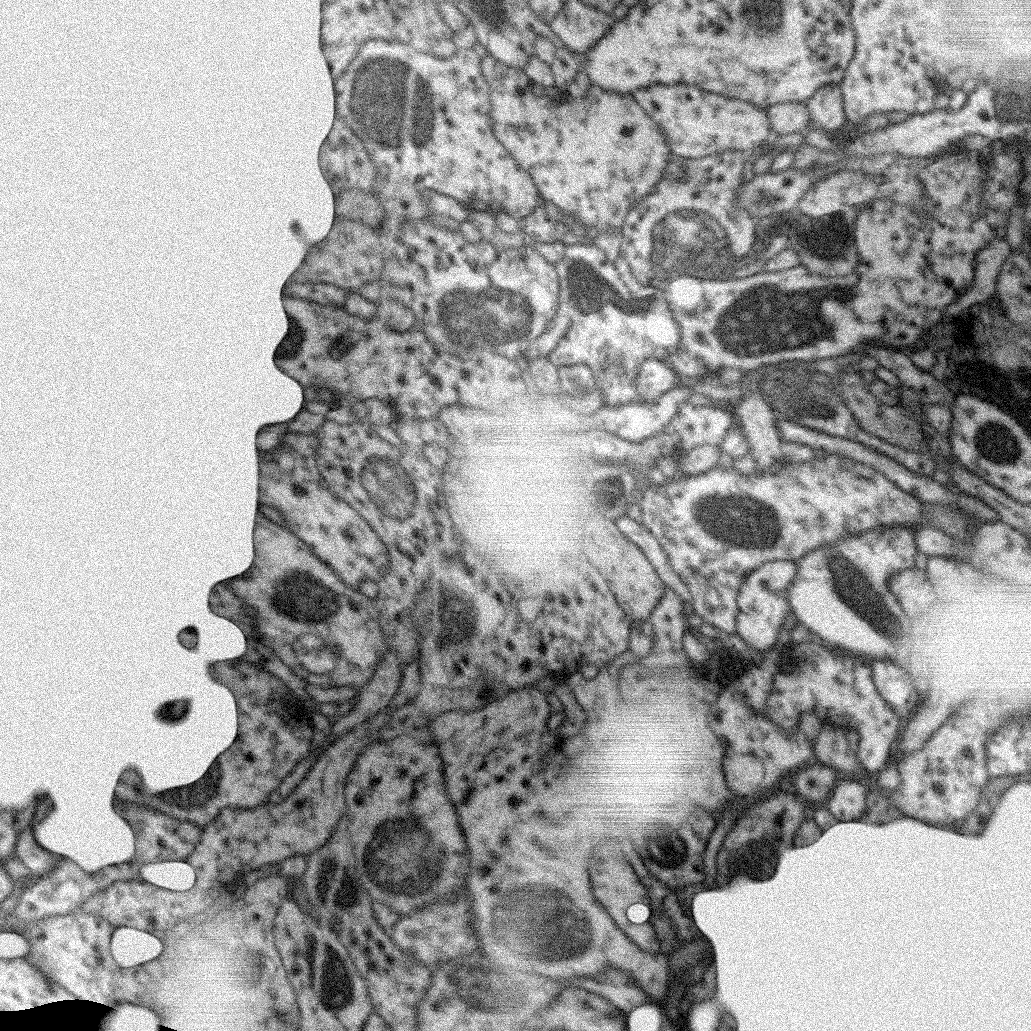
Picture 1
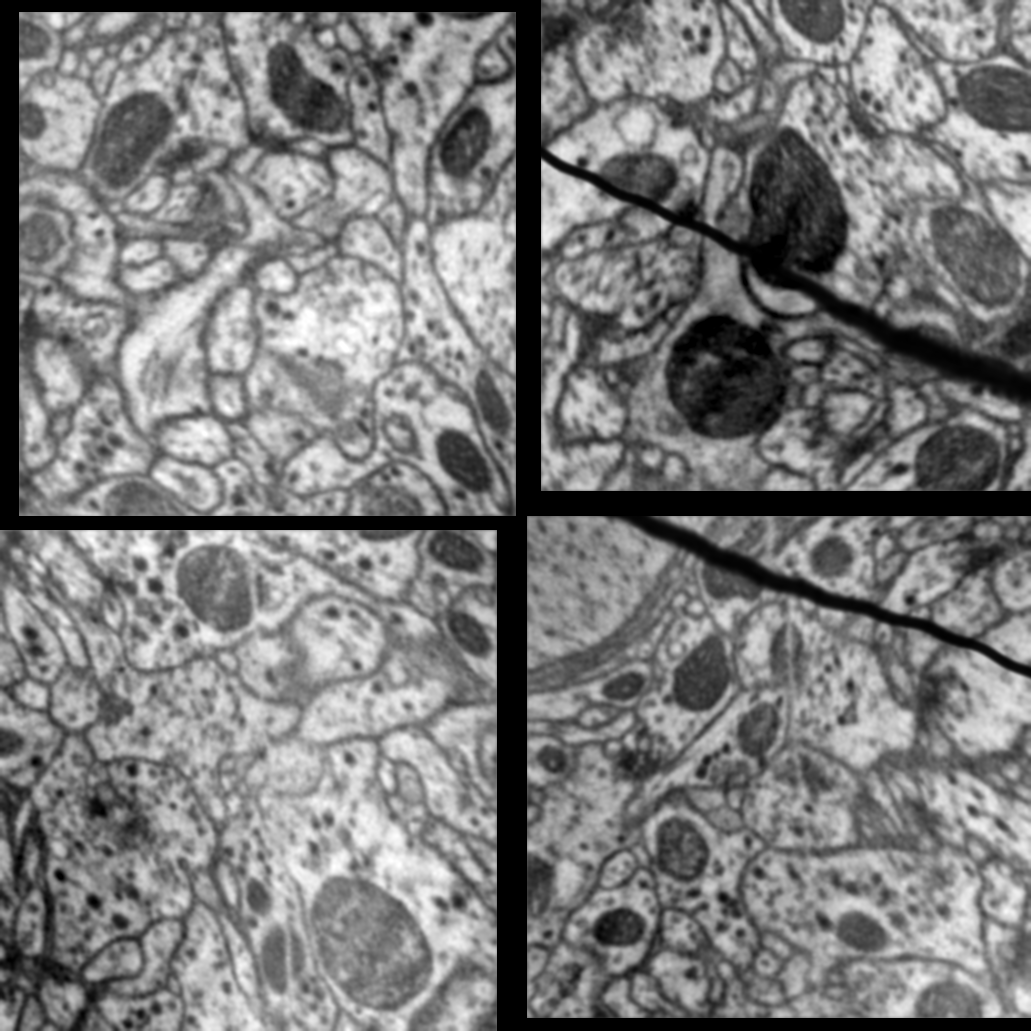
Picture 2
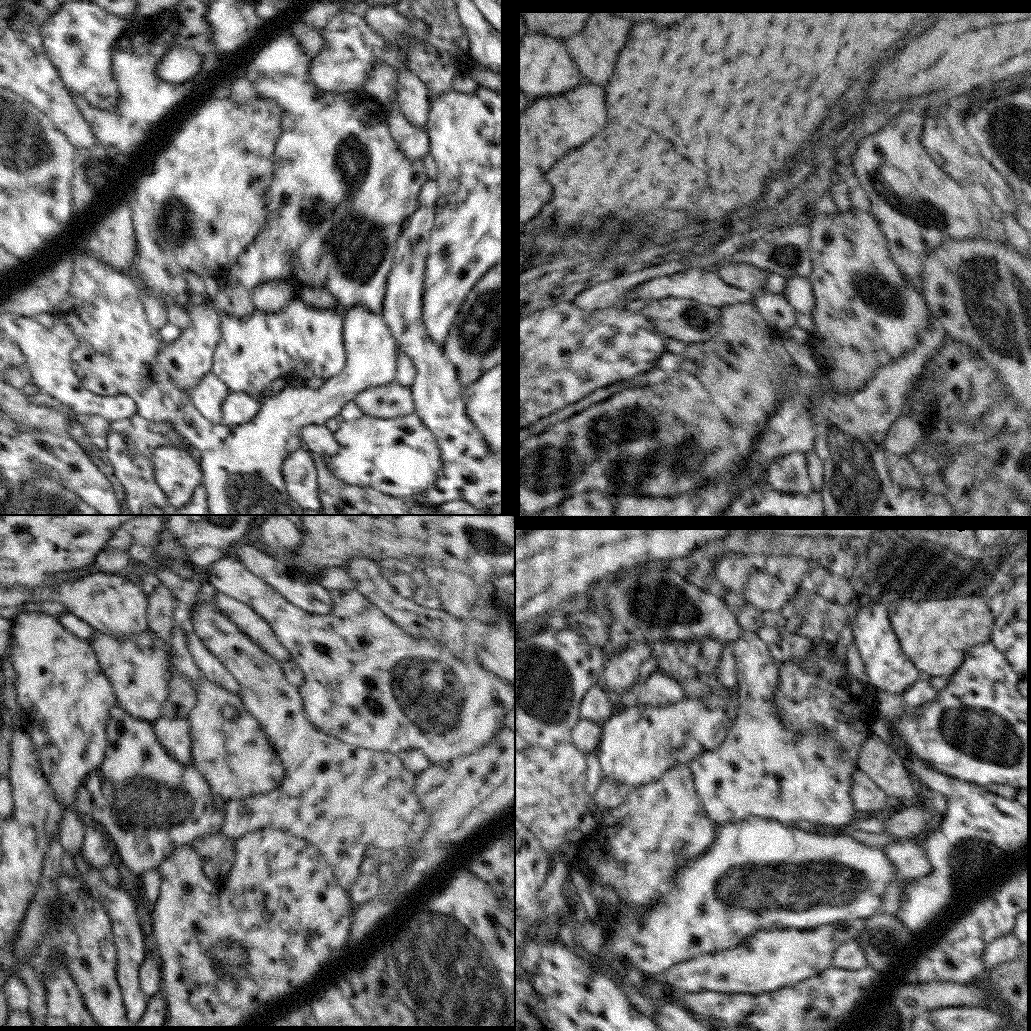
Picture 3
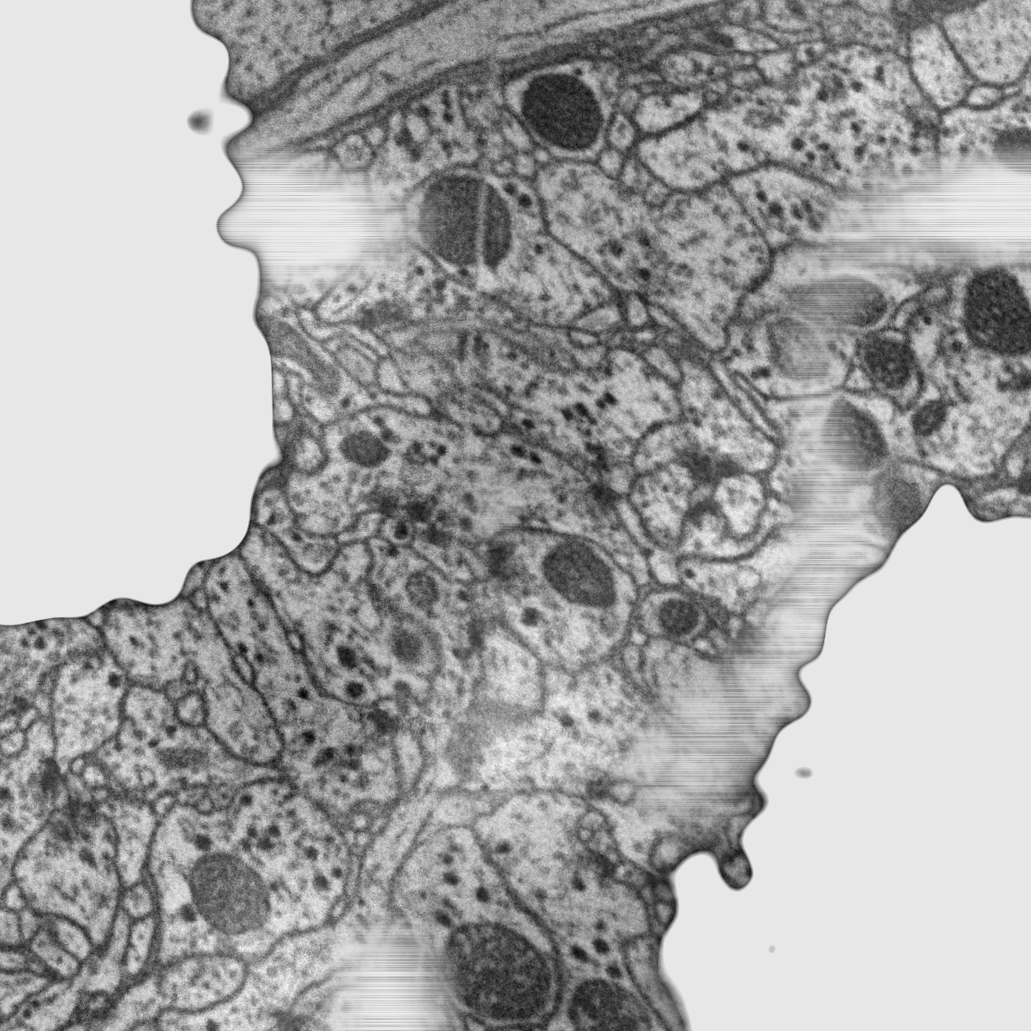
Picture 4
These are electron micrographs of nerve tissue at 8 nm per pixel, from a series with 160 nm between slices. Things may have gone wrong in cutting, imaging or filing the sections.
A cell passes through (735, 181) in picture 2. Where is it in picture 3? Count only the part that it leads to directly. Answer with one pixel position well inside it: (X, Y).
(910, 855)

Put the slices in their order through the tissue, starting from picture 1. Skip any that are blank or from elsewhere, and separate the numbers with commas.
1, 4, 3, 2

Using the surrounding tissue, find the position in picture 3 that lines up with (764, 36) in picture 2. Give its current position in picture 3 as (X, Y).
(922, 758)

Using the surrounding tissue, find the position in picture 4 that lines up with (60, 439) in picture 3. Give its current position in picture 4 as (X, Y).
(618, 926)

